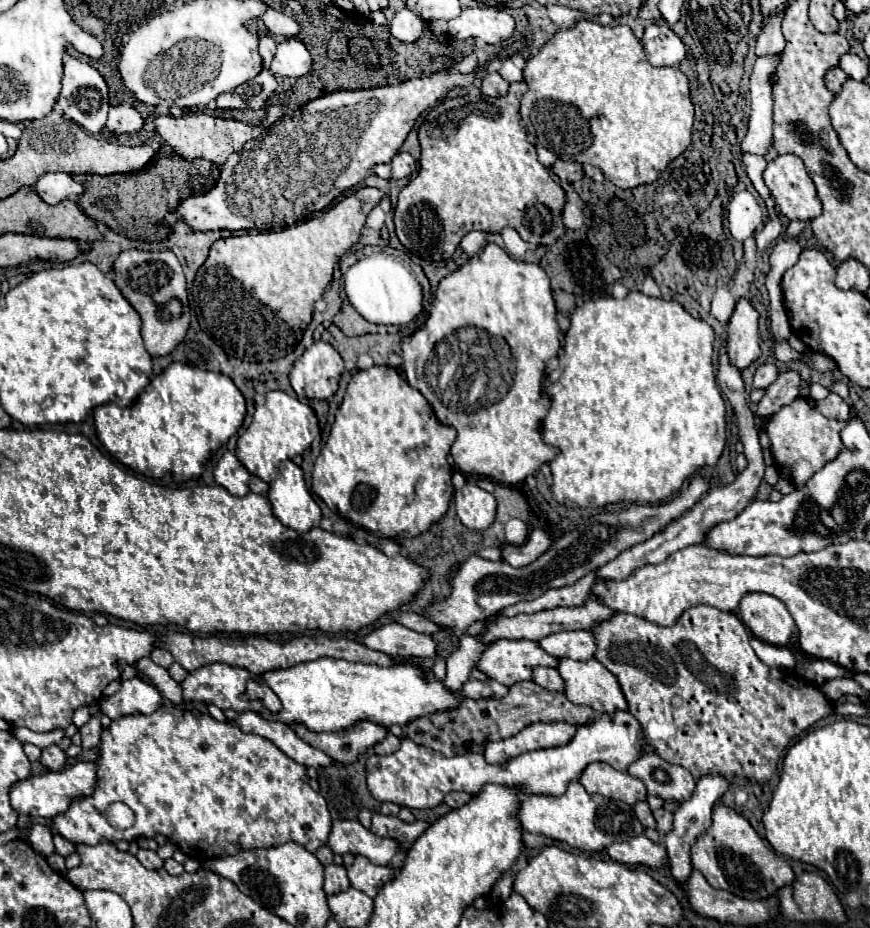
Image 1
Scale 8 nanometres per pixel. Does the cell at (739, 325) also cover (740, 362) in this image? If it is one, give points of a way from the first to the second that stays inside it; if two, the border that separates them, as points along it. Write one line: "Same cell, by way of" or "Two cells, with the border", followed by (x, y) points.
Same cell, by way of (742, 343)

